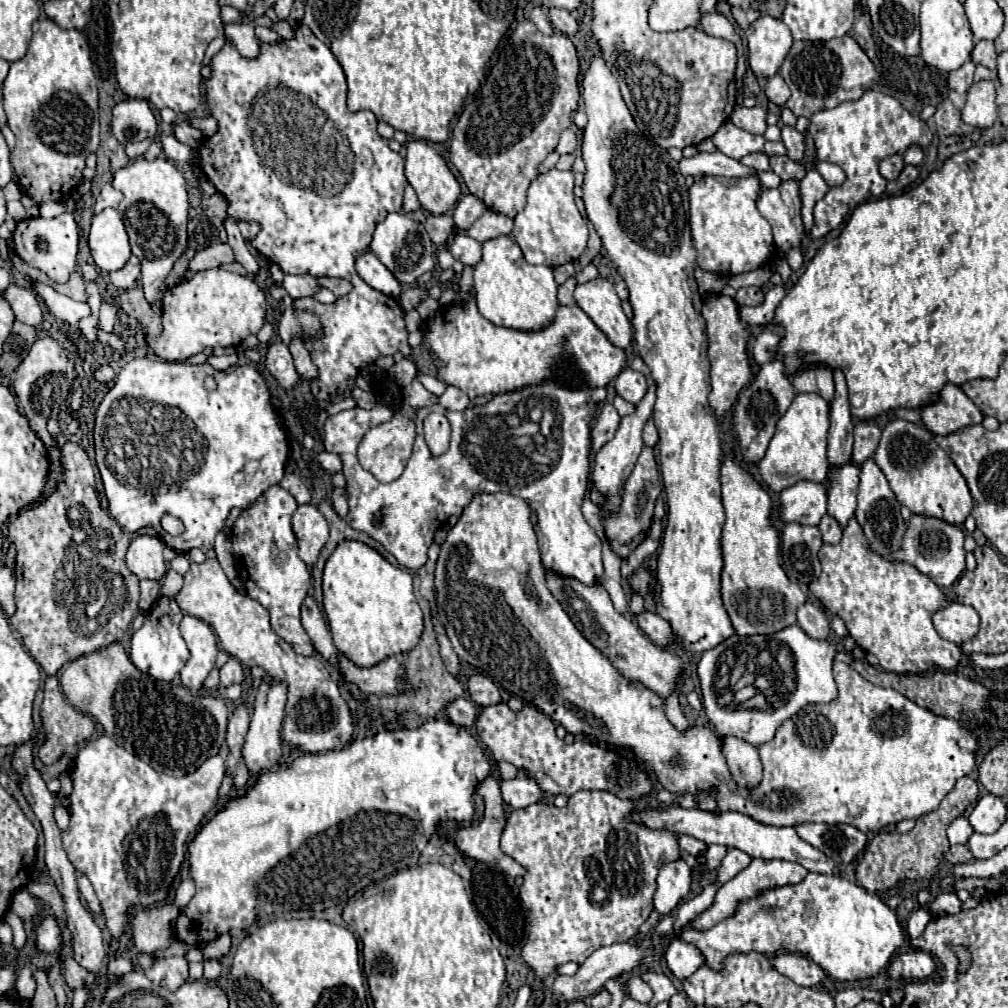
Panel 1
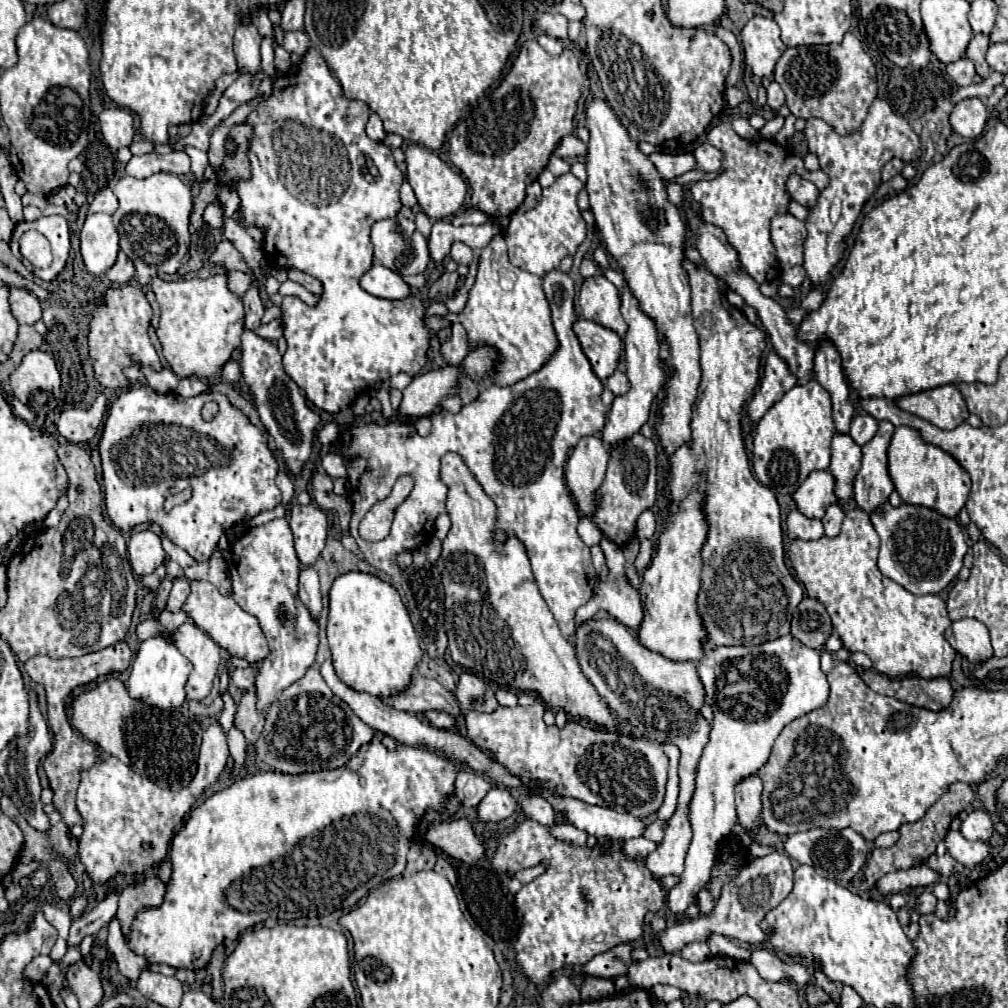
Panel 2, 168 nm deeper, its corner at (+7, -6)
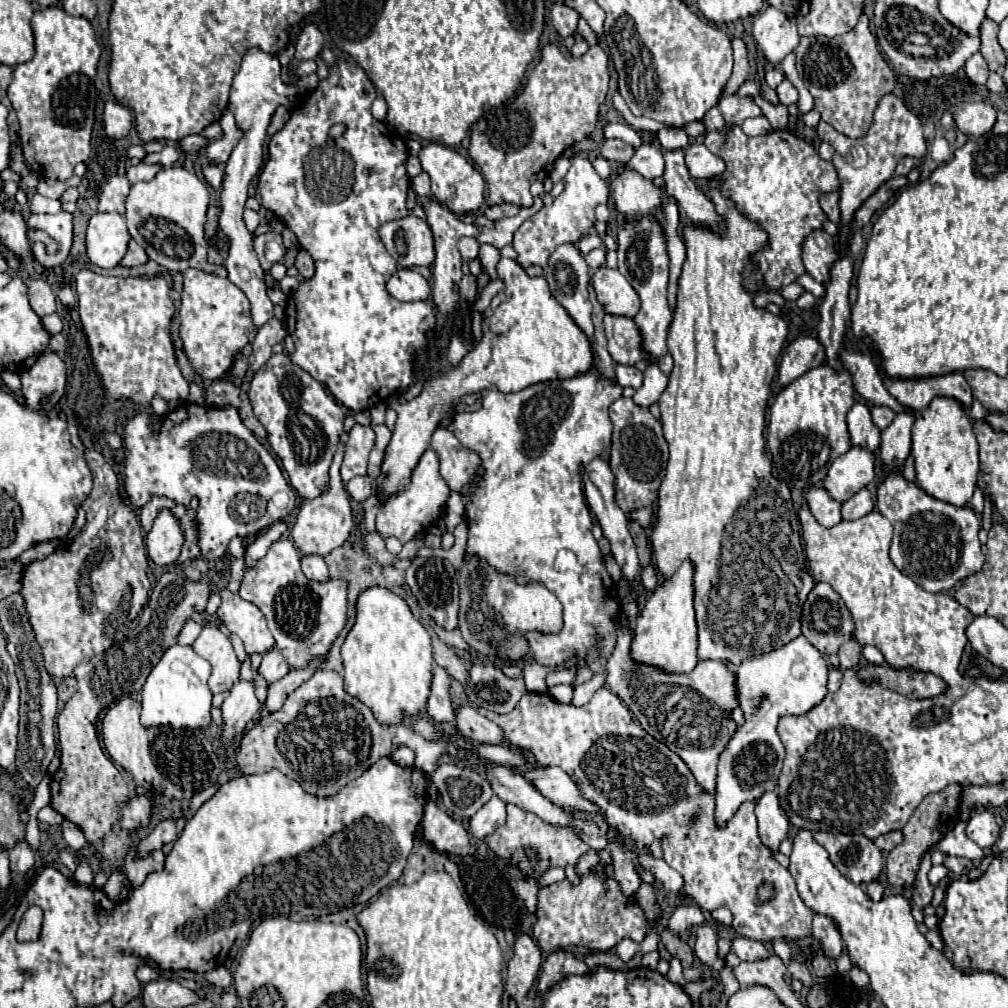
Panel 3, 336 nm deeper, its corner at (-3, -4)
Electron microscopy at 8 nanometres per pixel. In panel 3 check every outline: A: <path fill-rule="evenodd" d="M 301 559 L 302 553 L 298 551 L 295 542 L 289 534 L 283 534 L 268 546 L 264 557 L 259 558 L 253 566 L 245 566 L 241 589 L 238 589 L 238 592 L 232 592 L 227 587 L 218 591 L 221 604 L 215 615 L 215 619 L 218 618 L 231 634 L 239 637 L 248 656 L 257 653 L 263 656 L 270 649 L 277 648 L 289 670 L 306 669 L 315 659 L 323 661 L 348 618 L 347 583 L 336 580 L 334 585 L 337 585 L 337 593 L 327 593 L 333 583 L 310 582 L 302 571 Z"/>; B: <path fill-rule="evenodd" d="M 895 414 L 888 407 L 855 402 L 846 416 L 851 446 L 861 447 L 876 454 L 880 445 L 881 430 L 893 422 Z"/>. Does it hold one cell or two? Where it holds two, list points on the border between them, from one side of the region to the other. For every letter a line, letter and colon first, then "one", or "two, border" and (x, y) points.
A: two, border (238, 592), (260, 611), (266, 621), (268, 630), (274, 638), (275, 647)
B: two, border (870, 406), (871, 420), (880, 430)

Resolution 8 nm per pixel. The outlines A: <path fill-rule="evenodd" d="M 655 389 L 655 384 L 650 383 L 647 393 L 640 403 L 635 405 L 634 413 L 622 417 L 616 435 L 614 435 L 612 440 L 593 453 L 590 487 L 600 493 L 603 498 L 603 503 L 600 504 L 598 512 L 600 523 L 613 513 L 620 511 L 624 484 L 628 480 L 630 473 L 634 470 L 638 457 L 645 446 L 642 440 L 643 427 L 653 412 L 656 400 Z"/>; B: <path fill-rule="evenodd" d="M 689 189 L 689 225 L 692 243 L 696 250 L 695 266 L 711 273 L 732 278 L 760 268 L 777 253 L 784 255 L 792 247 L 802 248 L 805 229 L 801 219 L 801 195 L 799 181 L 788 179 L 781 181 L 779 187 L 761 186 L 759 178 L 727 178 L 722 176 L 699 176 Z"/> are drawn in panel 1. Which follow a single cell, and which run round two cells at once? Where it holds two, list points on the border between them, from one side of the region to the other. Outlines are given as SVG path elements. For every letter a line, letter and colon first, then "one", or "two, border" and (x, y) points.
A: one
B: two, border (761, 186), (755, 200), (755, 206), (771, 228), (776, 253)

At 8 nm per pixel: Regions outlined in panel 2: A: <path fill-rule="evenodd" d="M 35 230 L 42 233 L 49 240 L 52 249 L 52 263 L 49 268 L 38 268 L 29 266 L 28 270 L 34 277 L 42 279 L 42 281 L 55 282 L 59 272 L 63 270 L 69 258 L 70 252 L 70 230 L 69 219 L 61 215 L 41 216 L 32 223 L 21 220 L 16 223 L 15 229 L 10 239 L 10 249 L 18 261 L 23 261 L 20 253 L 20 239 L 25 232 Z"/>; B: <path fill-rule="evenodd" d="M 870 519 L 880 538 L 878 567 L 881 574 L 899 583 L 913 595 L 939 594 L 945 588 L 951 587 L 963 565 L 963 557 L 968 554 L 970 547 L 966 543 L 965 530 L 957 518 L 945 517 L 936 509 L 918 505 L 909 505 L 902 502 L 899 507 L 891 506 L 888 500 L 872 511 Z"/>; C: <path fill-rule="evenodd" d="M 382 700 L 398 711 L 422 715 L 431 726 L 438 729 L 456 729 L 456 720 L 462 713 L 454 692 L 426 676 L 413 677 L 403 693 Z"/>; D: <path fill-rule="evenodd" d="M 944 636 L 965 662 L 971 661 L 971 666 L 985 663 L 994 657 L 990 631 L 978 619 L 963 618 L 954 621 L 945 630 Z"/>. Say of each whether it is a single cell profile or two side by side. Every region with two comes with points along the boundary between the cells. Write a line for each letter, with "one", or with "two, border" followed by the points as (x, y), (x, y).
A: one
B: one
C: two, border (420, 714), (424, 710), (429, 709), (443, 710), (455, 720)
D: one

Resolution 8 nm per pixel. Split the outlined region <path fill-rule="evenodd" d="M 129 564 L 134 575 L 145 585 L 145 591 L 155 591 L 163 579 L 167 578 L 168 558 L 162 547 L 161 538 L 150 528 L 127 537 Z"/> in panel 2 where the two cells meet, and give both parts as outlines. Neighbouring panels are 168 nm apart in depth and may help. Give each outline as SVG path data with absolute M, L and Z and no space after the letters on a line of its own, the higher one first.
M150 528L130 533L127 540L129 564L139 579L153 573L167 558L161 538L154 531L150 531Z
M168 558L164 559L164 563L161 563L160 567L157 567L153 573L150 575L144 575L142 579L140 579L140 585L143 587L145 585L145 591L155 591L161 584L163 579L167 578L167 562Z

